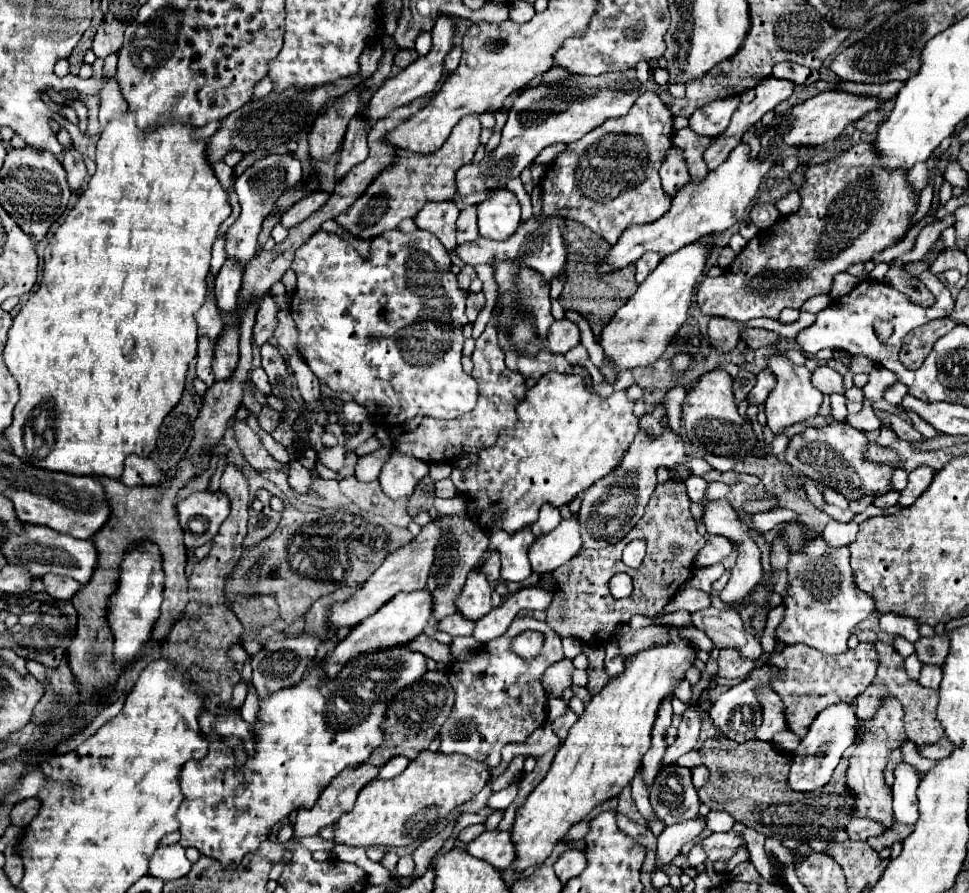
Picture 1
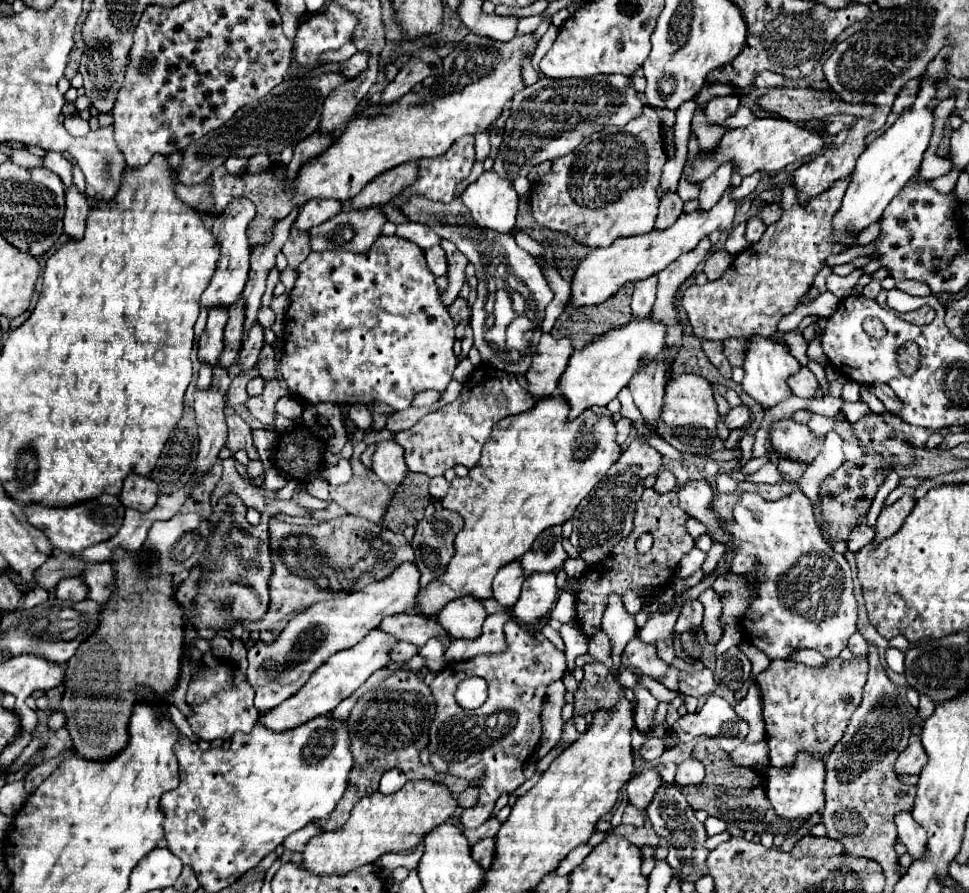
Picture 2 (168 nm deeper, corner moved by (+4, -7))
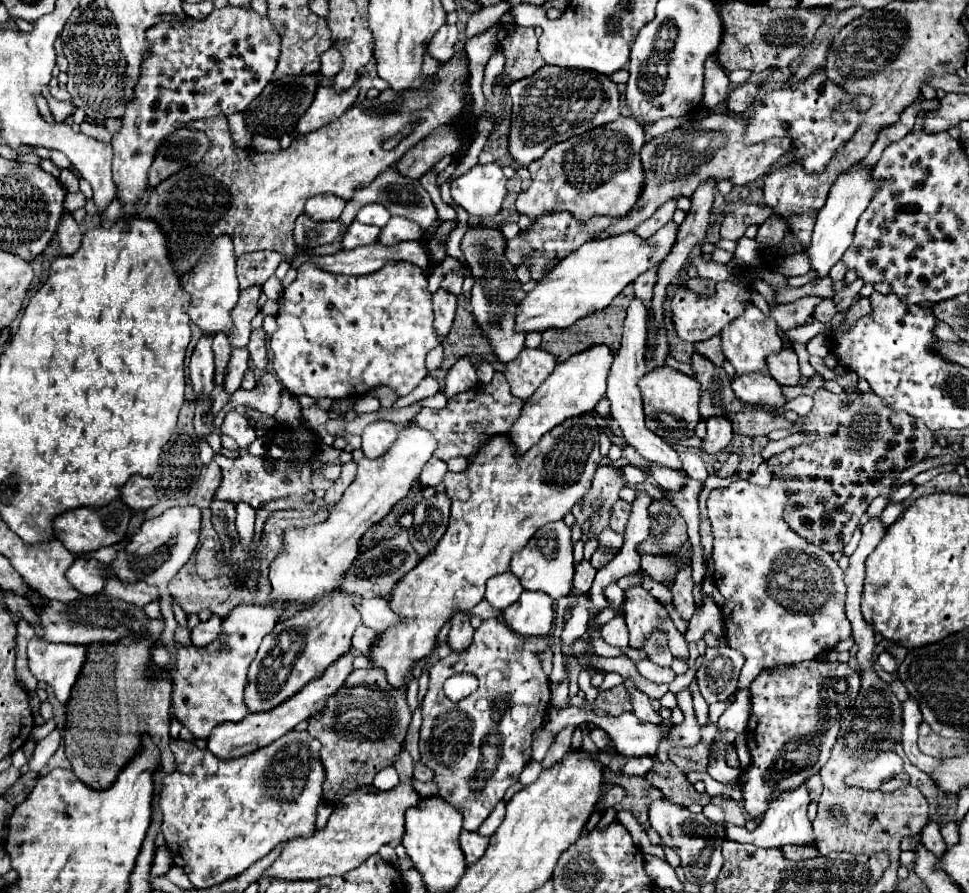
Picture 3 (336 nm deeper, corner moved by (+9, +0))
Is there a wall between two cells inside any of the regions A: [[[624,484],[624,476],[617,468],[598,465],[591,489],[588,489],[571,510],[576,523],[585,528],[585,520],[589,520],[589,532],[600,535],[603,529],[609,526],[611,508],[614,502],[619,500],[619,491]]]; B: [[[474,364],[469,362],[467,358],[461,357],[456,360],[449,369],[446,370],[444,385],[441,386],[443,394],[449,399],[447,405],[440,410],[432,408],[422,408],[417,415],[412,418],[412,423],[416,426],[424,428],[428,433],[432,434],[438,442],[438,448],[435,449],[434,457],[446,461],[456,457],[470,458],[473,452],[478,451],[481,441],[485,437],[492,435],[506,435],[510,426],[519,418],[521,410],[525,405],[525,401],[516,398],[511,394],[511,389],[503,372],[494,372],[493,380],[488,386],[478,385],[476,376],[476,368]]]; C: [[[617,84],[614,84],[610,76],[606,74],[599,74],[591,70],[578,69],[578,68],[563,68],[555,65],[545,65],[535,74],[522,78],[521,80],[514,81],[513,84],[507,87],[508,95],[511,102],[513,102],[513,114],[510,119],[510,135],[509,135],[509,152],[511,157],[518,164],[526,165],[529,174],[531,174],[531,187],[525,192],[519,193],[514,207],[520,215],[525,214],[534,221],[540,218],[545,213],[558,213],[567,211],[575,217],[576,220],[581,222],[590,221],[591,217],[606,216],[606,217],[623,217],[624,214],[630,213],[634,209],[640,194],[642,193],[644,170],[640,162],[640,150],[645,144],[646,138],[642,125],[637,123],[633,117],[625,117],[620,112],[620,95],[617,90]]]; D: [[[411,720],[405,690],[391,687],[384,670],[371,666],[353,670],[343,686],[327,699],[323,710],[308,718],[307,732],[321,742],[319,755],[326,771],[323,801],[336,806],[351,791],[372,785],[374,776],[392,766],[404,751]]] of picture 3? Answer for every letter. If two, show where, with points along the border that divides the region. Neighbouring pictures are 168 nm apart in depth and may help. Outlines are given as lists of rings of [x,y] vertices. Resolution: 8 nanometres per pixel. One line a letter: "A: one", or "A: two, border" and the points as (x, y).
A: one
B: two, border (477, 385), (453, 395), (450, 399)
C: two, border (621, 115), (613, 121), (587, 129), (555, 143), (540, 157), (526, 165)
D: one

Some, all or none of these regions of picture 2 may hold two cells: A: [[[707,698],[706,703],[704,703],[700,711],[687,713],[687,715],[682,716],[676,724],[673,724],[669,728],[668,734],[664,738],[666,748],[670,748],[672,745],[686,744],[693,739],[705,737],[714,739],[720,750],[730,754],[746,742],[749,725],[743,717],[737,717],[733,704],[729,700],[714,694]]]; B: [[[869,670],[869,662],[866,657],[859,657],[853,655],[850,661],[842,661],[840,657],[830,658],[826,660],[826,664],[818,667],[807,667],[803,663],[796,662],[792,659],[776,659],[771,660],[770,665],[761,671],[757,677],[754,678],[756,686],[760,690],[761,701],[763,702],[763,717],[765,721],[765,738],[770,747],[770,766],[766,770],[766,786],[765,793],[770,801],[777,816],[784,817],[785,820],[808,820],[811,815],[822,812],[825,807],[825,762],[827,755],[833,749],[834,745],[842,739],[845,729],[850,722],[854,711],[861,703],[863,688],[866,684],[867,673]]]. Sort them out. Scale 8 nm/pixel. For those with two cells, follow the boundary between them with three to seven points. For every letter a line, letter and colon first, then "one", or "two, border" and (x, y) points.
A: one
B: two, border (826, 756), (803, 748), (795, 755), (792, 764), (781, 767), (770, 766)

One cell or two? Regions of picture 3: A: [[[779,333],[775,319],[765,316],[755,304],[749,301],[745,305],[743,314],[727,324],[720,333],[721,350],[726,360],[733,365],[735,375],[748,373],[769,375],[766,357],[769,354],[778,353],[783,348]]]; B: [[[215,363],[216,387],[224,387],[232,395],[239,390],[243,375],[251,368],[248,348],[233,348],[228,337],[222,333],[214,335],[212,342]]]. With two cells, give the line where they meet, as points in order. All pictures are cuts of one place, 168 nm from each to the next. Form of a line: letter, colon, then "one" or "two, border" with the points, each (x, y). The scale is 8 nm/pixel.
A: one
B: two, border (234, 349), (224, 369), (222, 386)

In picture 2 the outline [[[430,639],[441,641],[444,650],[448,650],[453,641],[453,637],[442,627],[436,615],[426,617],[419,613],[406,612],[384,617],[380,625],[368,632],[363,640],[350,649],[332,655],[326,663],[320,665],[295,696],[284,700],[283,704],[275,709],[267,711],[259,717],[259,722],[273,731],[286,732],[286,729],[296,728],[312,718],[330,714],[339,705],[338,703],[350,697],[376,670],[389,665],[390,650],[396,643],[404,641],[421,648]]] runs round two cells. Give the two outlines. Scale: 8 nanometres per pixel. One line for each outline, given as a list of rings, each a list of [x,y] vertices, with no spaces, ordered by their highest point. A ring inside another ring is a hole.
[[[399,613],[384,617],[379,627],[397,640],[412,643],[416,647],[423,647],[430,639],[441,641],[444,650],[448,650],[453,637],[442,627],[437,616],[412,613]]]
[[[381,627],[372,629],[363,640],[350,649],[332,655],[326,663],[316,669],[316,672],[312,672],[307,684],[303,685],[295,696],[267,711],[259,717],[259,722],[273,731],[286,732],[286,729],[296,728],[312,718],[330,714],[338,703],[350,697],[376,670],[389,665],[390,650],[396,643],[399,643],[397,637],[383,631]]]

